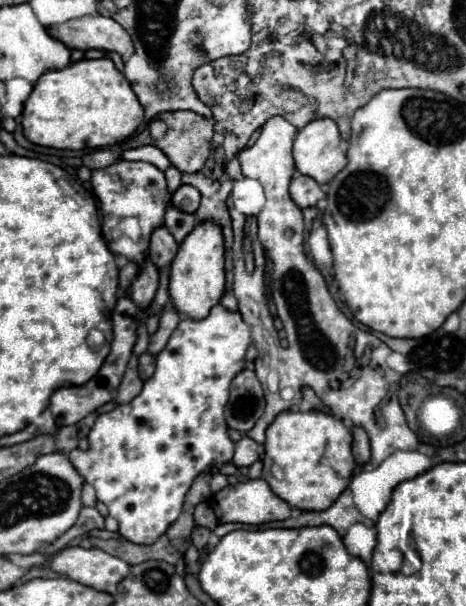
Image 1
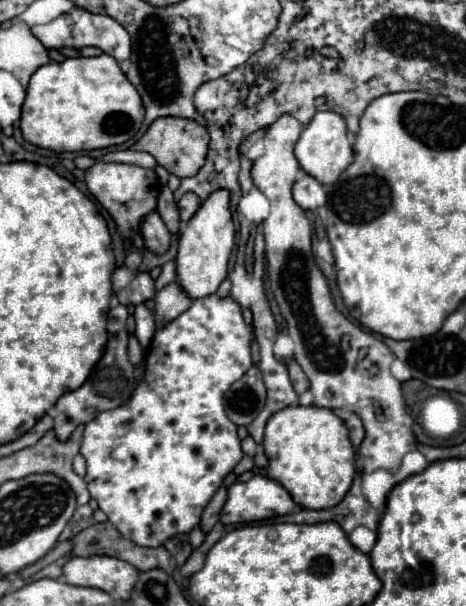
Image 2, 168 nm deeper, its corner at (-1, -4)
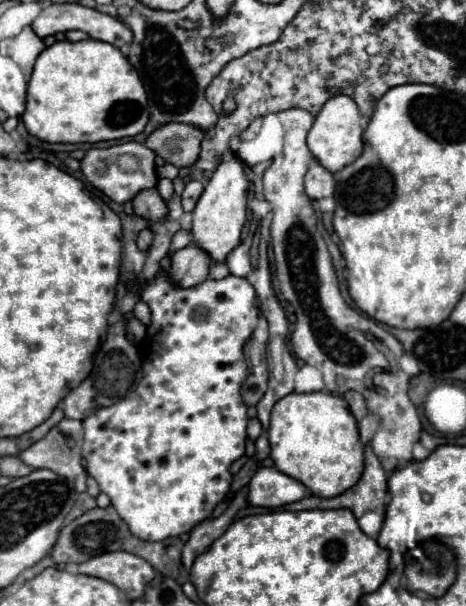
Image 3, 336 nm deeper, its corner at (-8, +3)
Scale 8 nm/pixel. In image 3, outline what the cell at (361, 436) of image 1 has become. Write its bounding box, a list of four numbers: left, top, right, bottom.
[344,392,366,420]

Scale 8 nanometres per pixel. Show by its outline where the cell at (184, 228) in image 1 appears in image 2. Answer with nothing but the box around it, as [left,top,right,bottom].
[157,187,181,233]

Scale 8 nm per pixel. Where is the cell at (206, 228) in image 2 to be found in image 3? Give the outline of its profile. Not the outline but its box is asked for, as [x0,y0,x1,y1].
[192,158,248,264]

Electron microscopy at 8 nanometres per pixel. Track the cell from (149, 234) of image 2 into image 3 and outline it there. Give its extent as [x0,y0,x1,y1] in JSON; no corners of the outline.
[132,190,168,222]

